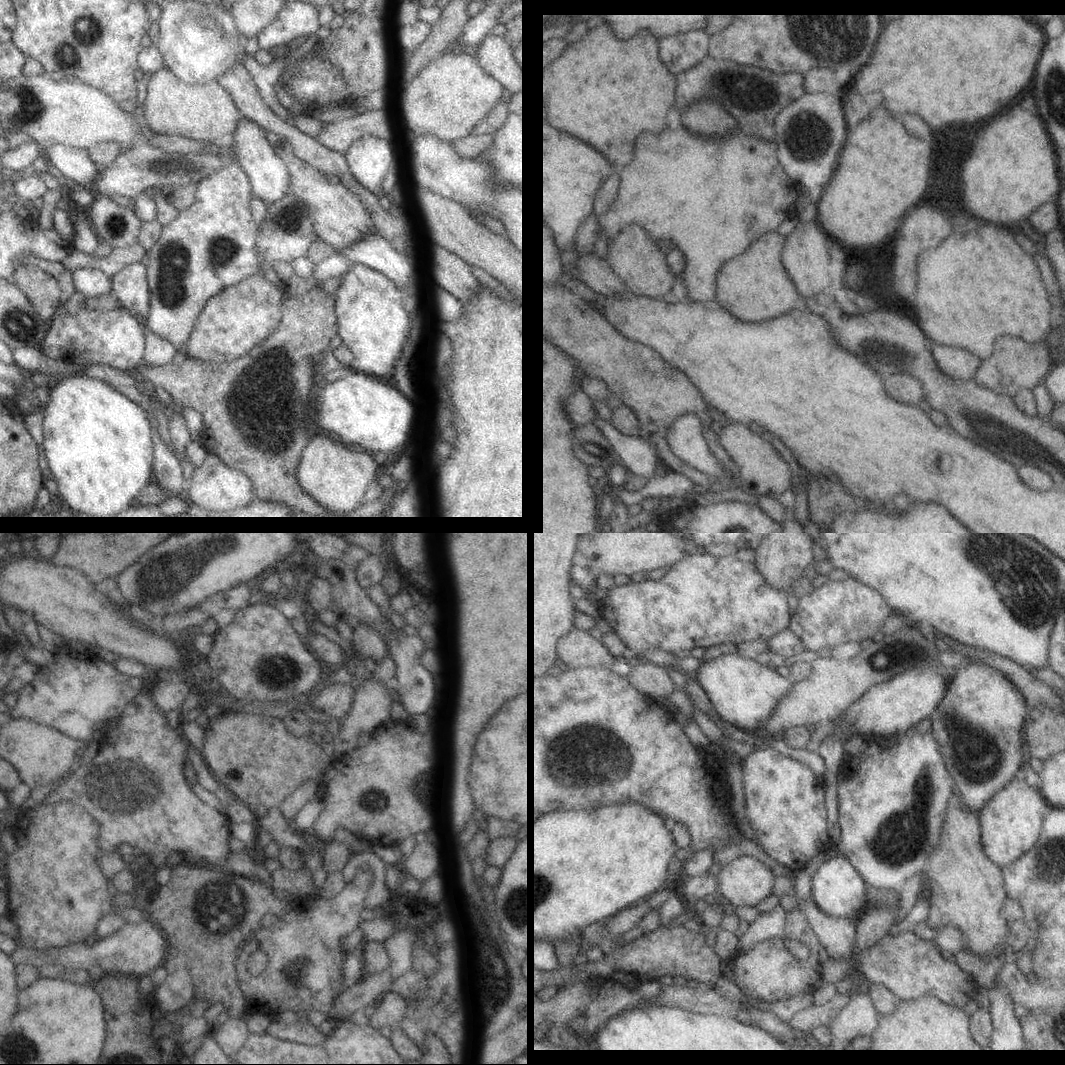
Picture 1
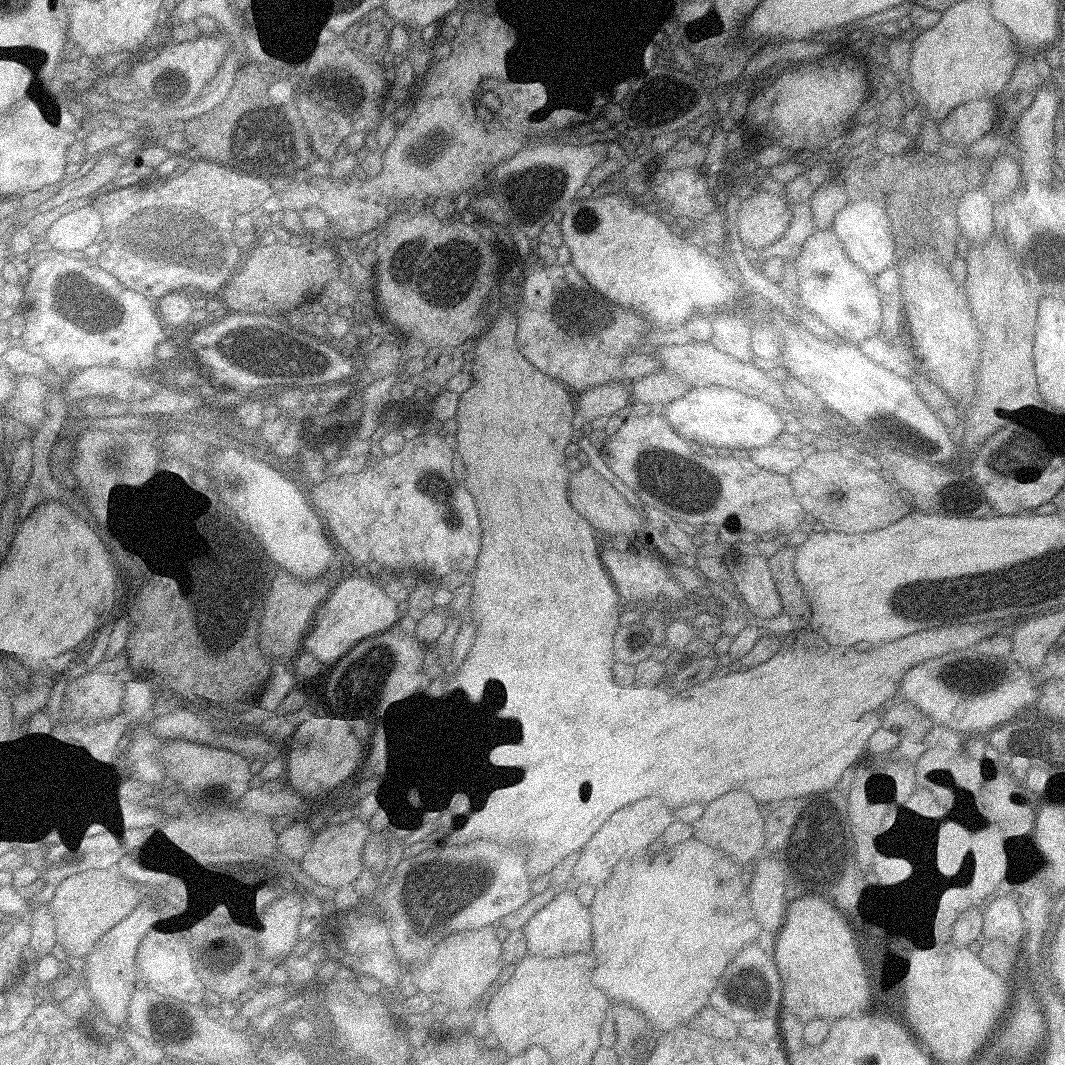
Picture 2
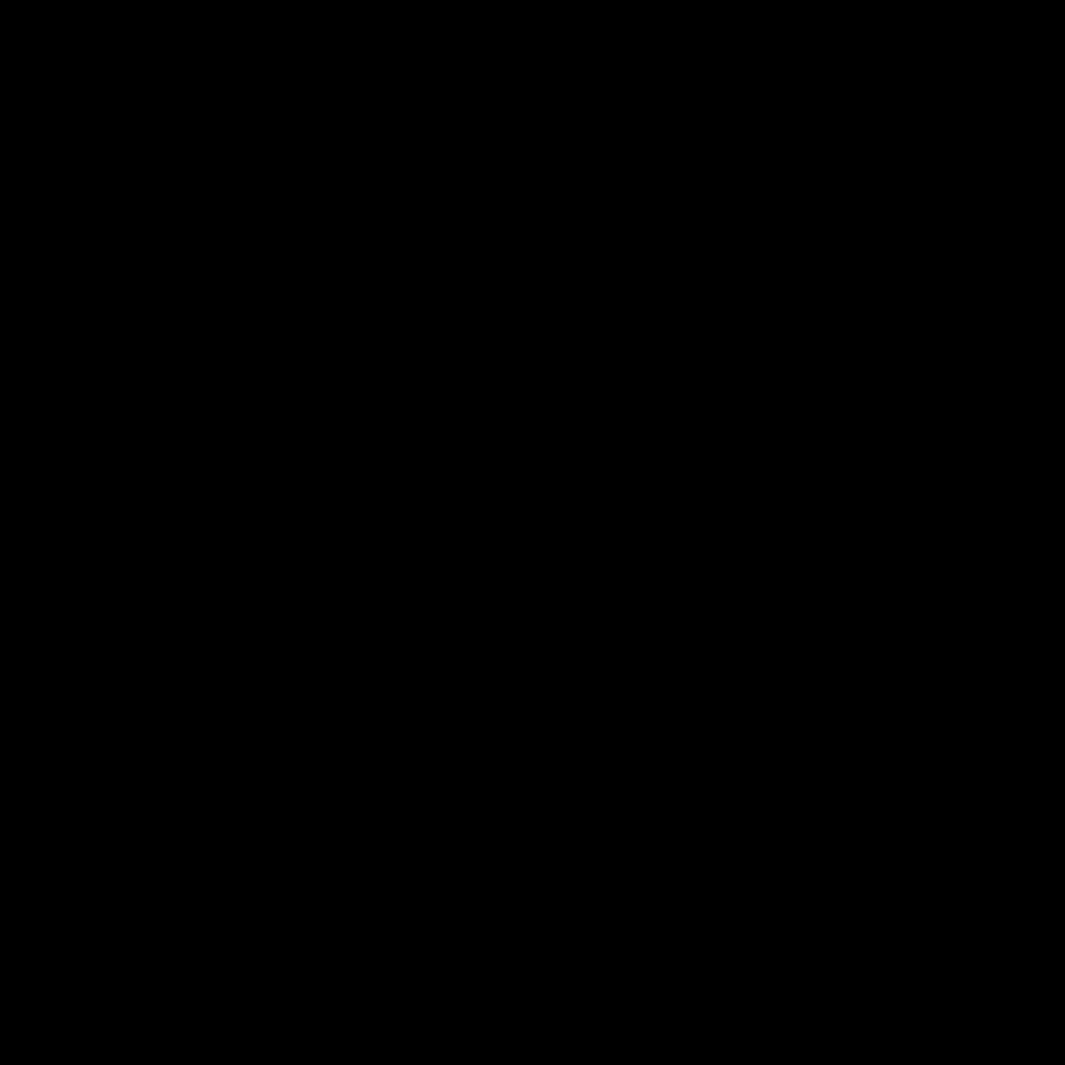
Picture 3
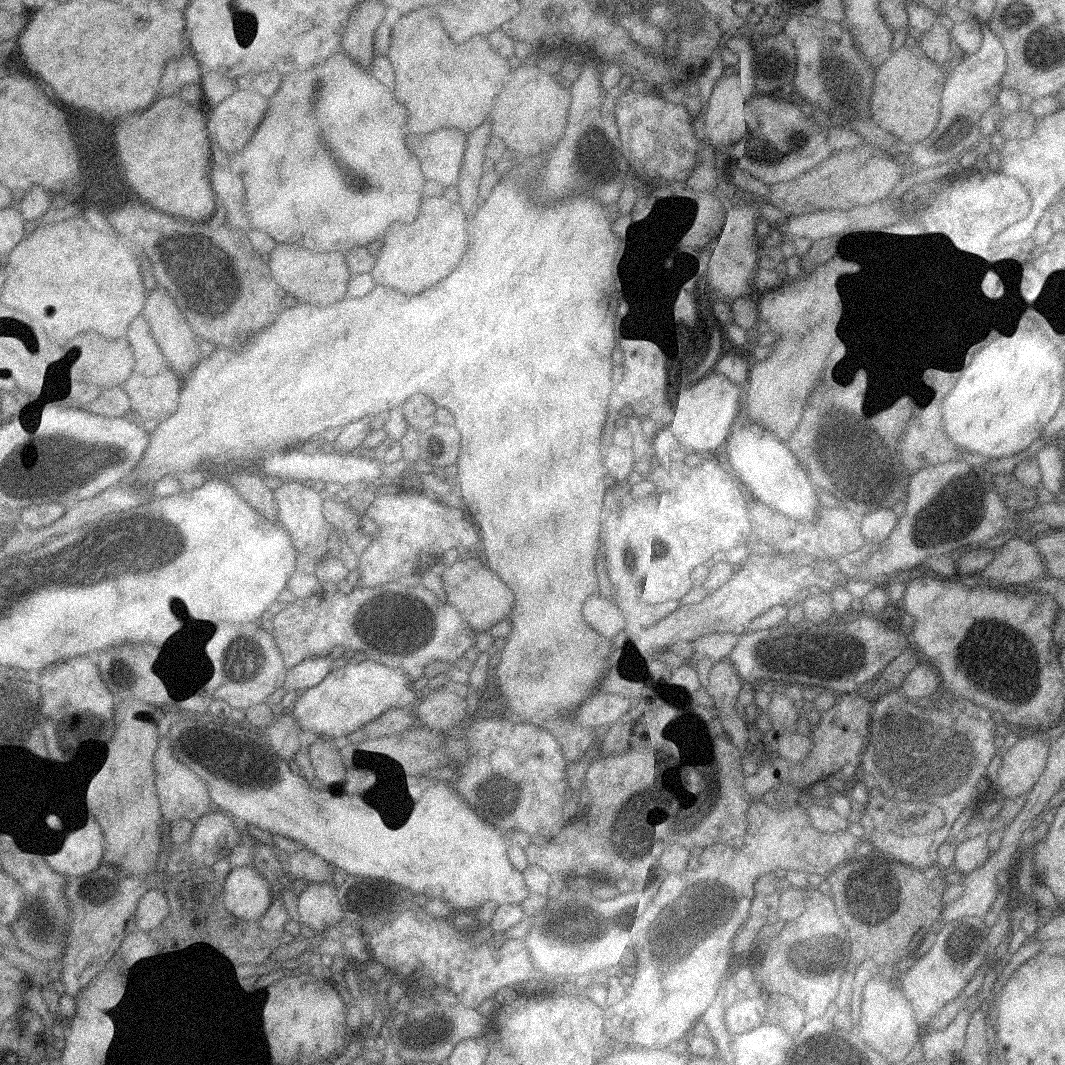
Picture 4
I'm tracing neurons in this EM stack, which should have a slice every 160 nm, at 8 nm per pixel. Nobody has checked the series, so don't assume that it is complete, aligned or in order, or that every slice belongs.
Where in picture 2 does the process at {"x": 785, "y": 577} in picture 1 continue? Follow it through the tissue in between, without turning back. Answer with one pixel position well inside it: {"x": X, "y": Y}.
{"x": 795, "y": 602}

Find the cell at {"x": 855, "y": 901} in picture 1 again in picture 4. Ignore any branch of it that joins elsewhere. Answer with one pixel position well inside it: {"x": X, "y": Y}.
{"x": 247, "y": 893}

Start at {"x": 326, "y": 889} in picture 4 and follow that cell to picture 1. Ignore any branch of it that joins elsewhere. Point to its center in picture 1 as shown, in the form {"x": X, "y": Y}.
{"x": 746, "y": 882}

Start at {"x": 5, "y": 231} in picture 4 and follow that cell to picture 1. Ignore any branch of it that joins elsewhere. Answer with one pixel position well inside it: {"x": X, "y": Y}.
{"x": 1055, "y": 250}

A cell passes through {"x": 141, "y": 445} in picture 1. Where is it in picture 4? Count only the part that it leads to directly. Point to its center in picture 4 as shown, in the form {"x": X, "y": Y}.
{"x": 1011, "y": 390}

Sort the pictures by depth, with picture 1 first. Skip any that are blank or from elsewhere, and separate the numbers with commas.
1, 2, 4

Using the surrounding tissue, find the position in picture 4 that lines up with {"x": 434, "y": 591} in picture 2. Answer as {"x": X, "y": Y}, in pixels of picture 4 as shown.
{"x": 633, "y": 478}

